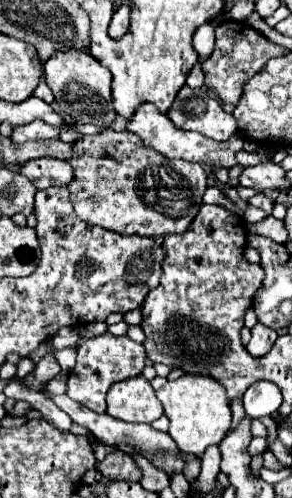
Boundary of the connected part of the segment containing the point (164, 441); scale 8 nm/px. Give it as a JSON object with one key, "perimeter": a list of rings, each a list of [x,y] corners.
{"perimeter":[[[54,395],[52,401],[54,401],[64,413],[68,413],[70,419],[72,419],[74,423],[86,427],[94,437],[102,439],[104,443],[108,443],[108,445],[132,445],[132,447],[144,451],[146,459],[150,459],[150,461],[154,463],[154,467],[166,471],[168,475],[170,475],[172,471],[182,471],[182,459],[178,457],[178,447],[174,445],[174,439],[168,437],[168,433],[156,431],[156,429],[152,429],[150,425],[144,425],[144,423],[142,423],[142,425],[136,425],[136,423],[124,423],[124,421],[118,421],[118,419],[110,417],[108,413],[98,415],[98,413],[90,411],[88,407],[84,407],[84,405],[80,405],[80,403],[72,401],[68,395]]]}

